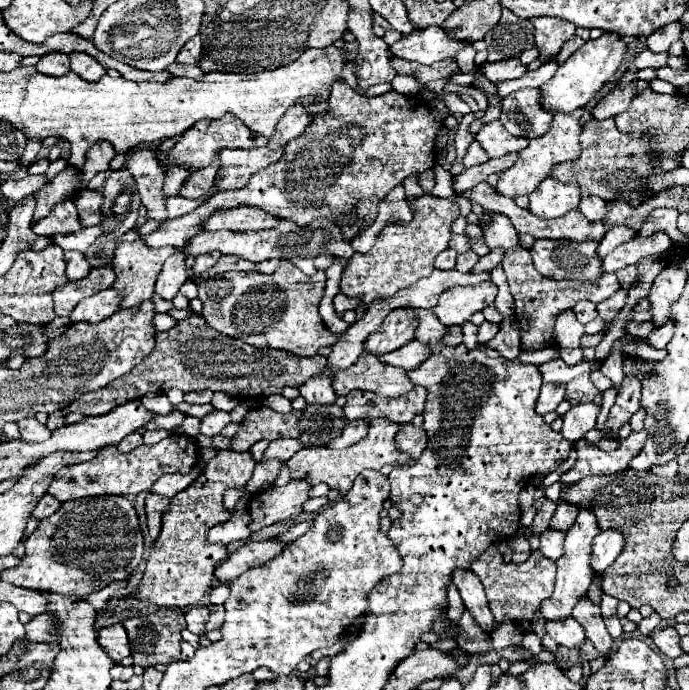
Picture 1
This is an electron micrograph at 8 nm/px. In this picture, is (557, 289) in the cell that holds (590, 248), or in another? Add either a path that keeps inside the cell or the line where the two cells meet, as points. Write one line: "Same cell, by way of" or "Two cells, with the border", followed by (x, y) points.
Two cells, with the border (529, 251), (534, 266), (540, 272), (541, 277), (550, 277), (554, 280), (597, 283), (599, 279), (603, 278), (603, 273)

